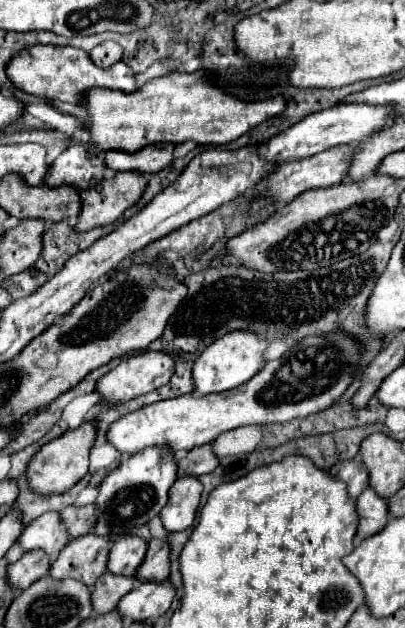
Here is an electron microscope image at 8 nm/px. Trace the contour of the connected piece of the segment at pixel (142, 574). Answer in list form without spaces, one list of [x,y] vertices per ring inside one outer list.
[[[151,539],[143,563],[133,575],[137,581],[161,583],[169,577],[169,543],[167,539]]]

